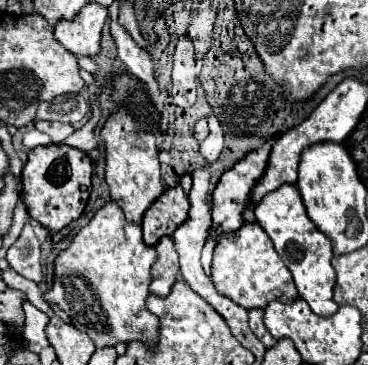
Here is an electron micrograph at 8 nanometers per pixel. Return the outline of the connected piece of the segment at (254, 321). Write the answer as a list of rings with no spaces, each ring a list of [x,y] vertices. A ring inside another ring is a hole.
[[[249,311],[249,327],[251,331],[257,335],[259,341],[263,341],[265,349],[271,349],[277,341],[269,335],[269,331],[265,331],[263,327],[263,311]]]

